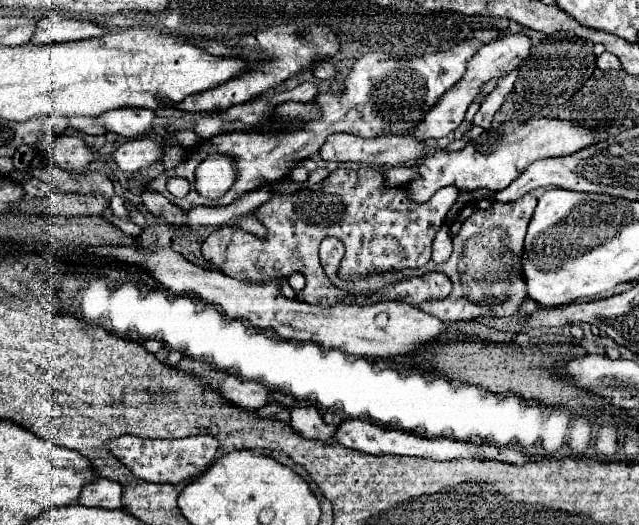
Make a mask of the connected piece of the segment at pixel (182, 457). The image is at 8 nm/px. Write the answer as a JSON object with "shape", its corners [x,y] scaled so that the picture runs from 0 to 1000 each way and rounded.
{"shape":[[[189,830],[167,842],[171,861],[186,872],[214,910],[227,918],[280,918],[315,903],[340,861],[336,830],[296,830],[283,838],[224,838],[214,830]]]}

